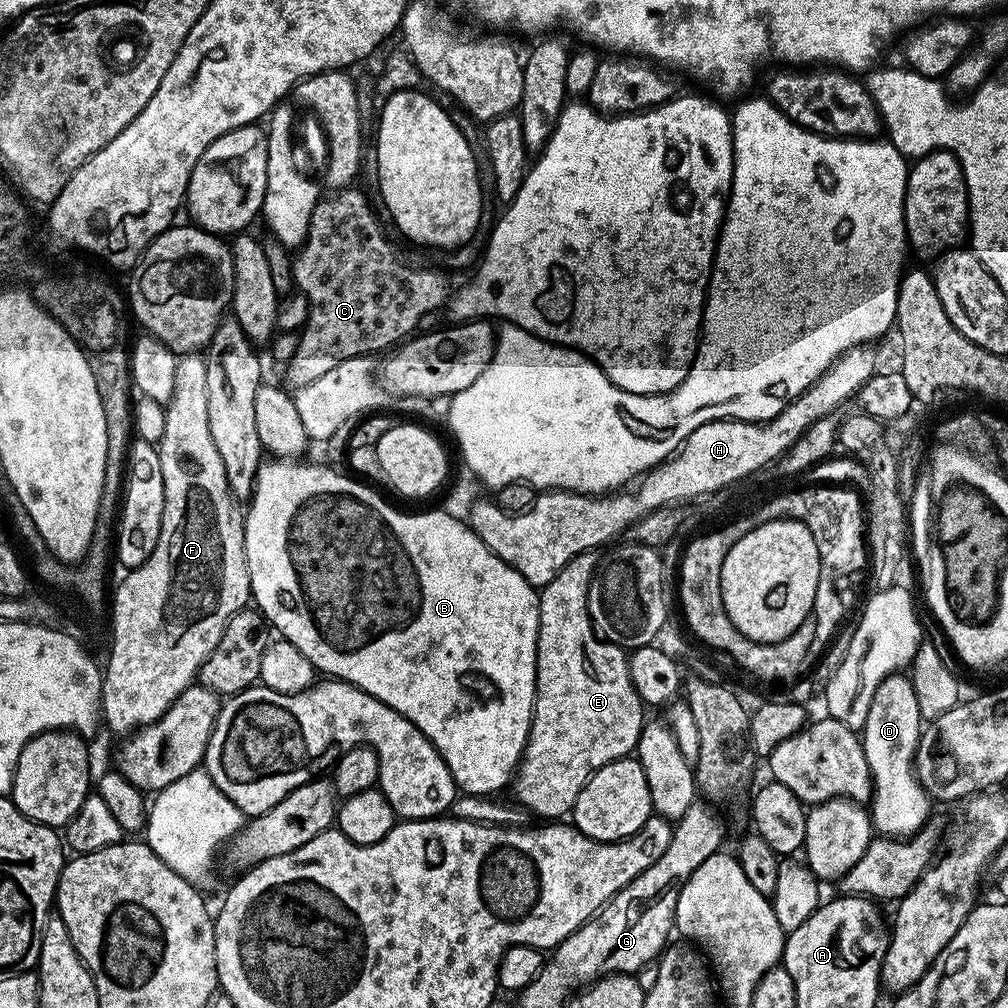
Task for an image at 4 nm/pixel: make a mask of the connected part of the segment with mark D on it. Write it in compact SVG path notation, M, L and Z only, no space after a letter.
M902 672L887 676L874 692L861 735L872 776L870 815L873 829L879 835L907 838L919 832L929 821L932 800L915 772L917 746L923 729L924 722L911 677Z

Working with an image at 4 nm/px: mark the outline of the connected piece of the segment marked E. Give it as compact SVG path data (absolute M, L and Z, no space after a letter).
M599 551L583 552L574 558L570 558L570 562L566 562L566 566L562 566L562 570L558 570L558 574L554 574L554 578L550 583L539 589L540 597L540 621L538 622L538 642L536 643L536 705L532 707L532 725L528 731L528 741L524 747L524 755L521 756L519 765L514 773L514 779L510 784L510 792L513 792L515 803L520 807L528 809L533 817L543 819L548 822L555 821L557 818L564 818L569 815L574 806L574 802L578 798L578 794L582 790L582 786L586 786L588 779L596 773L602 766L606 766L615 760L623 760L635 749L640 731L643 730L646 723L646 705L640 699L639 694L634 690L634 682L630 682L630 670L628 669L628 656L625 649L619 644L610 644L607 640L601 638L596 629L592 626L592 619L588 613L588 591L590 590L590 582L592 576L596 573L596 565L602 559Z

